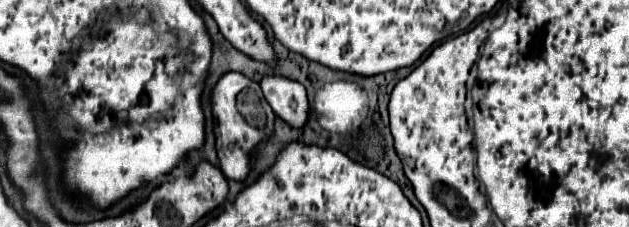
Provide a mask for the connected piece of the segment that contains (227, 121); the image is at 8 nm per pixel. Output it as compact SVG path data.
M227 72L225 76L219 78L219 82L213 86L213 92L211 92L211 110L215 116L215 130L213 130L215 150L217 150L223 174L233 180L245 180L245 176L249 172L249 156L247 154L255 148L255 144L259 144L267 136L265 130L249 126L245 122L245 118L235 108L235 98L243 88L253 88L255 92L261 90L259 84L249 80L247 76L241 76L239 72Z

